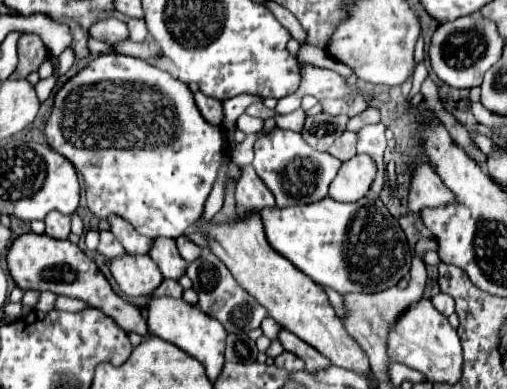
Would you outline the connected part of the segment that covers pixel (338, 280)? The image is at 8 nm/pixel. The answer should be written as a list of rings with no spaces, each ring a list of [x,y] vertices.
[[[325,197],[313,205],[295,205],[285,209],[265,209],[261,211],[263,225],[271,247],[287,257],[299,271],[309,275],[317,285],[331,287],[337,293],[379,293],[397,285],[411,267],[411,249],[407,245],[405,233],[399,227],[397,219],[387,211],[381,199],[363,197],[355,203],[339,203],[331,197]]]

